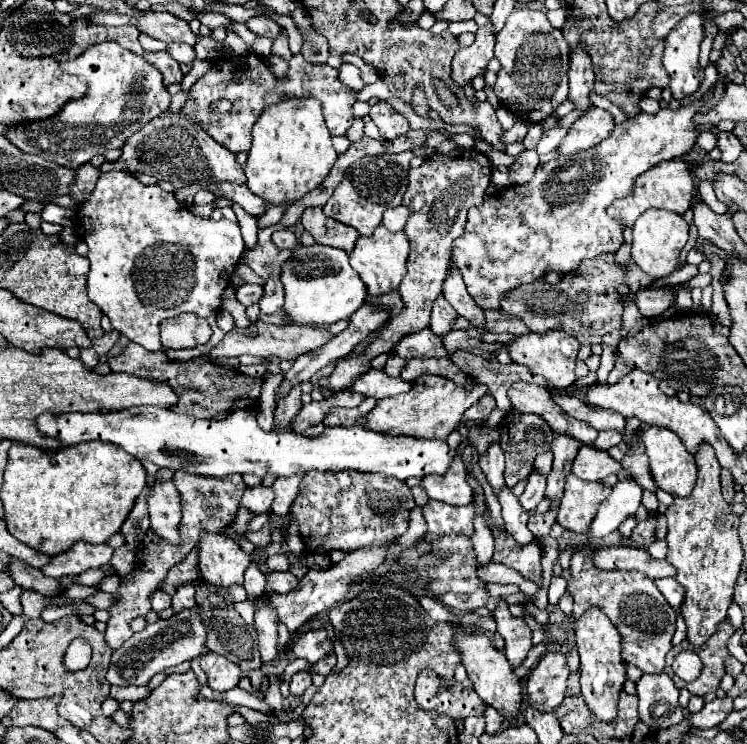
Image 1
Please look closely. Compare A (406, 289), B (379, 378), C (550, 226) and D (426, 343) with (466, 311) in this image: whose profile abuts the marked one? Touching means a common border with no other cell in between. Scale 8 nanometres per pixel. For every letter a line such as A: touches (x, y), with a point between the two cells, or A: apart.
A: touches (443, 284)
B: apart
C: touches (466, 287)
D: apart

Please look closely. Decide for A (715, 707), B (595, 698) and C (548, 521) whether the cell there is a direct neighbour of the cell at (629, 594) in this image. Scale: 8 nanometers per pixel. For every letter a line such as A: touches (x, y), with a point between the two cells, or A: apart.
A: apart
B: touches (611, 623)
C: apart

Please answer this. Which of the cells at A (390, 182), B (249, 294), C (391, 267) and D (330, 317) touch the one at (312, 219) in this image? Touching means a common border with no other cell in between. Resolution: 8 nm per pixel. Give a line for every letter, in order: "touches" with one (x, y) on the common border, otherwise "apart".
A: touches (339, 221)
B: apart
C: touches (354, 245)
D: touches (333, 247)

